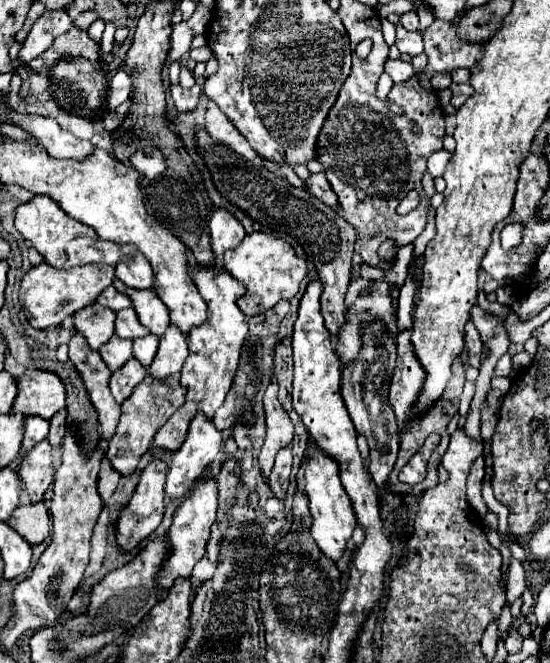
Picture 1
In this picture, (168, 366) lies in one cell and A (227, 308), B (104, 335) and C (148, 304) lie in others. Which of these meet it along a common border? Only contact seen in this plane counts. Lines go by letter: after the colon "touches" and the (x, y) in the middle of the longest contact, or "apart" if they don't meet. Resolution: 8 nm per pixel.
A: touches (187, 355)
B: apart
C: touches (165, 330)

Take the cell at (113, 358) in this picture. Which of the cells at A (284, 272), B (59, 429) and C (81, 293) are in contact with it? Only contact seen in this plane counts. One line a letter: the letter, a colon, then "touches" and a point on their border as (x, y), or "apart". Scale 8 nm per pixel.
A: apart
B: apart
C: apart

